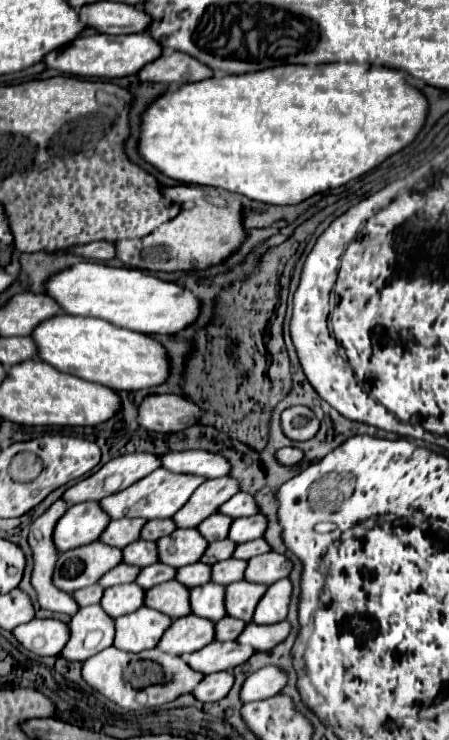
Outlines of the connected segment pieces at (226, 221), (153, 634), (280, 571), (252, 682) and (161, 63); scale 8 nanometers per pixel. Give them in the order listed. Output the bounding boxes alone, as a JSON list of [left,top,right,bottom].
[[116,186,246,272],[114,606,170,652],[246,552,292,584],[240,666,288,702],[138,52,214,86]]

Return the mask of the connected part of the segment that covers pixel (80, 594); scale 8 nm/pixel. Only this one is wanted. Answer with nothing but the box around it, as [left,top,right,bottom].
[74,584,104,606]

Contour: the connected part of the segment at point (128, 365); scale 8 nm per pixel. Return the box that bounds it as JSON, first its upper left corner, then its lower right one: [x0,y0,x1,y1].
[32,314,170,390]

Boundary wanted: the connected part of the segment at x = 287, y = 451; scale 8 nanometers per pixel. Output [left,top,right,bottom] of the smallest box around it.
[276,448,304,466]

